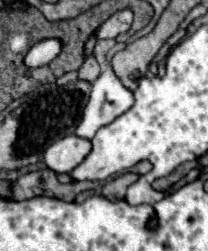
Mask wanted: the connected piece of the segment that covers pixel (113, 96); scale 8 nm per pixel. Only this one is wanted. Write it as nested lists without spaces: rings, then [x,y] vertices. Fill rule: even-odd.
[[[110,66],[102,70],[98,80],[92,82],[90,100],[84,108],[84,114],[74,130],[76,136],[92,140],[92,136],[118,116],[122,116],[134,104],[134,96],[126,90],[120,80],[116,80]]]

